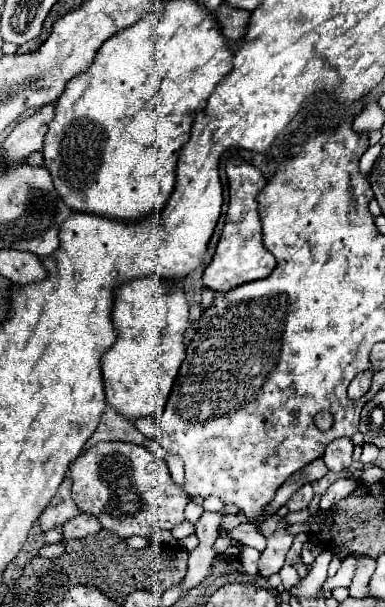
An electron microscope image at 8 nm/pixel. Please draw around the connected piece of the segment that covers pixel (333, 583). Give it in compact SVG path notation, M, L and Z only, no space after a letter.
M354 555L342 559L338 573L334 577L328 577L328 587L330 589L334 589L334 587L349 587L354 575L356 575L356 571L358 571L358 561L356 561Z

